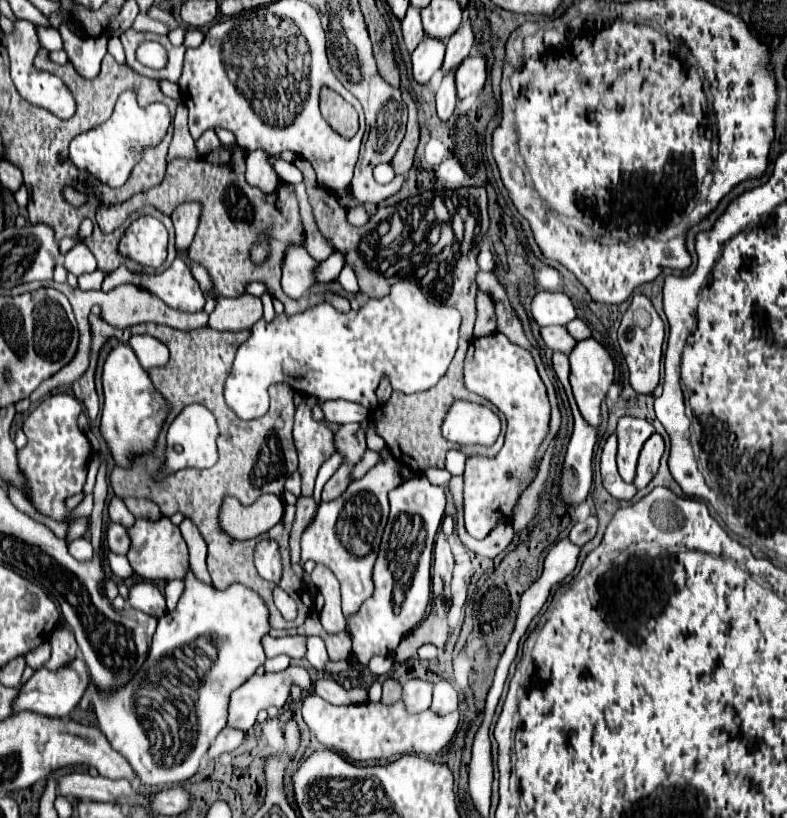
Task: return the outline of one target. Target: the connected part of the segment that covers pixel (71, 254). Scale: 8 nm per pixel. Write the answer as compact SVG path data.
M82 243L74 245L64 257L66 257L64 267L66 267L70 273L74 273L74 275L82 275L82 273L92 273L92 271L96 271L96 259L94 259L94 255L90 253L90 249L88 249L86 245L82 245Z

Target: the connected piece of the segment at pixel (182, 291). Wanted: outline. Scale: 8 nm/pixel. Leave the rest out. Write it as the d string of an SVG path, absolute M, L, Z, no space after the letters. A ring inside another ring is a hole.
M178 257L162 273L132 273L126 267L118 267L114 273L106 275L102 291L106 293L122 283L140 285L178 311L200 311L206 303L198 281L192 277L188 265Z

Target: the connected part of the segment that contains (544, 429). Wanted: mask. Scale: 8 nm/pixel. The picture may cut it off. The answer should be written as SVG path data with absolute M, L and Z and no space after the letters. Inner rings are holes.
M502 333L474 337L470 341L464 359L464 385L492 401L508 421L506 441L500 453L494 459L470 457L464 469L464 523L466 531L480 539L486 537L498 521L510 521L512 507L522 491L532 483L536 449L548 433L550 403L532 355L510 343Z

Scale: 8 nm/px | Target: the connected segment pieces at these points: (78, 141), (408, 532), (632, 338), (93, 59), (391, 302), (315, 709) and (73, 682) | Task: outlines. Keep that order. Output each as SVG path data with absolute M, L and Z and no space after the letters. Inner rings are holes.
M136 103L134 119L138 119L138 129L124 129L124 105L116 105L112 117L106 123L74 137L70 143L70 159L74 161L74 165L112 187L126 183L132 167L140 161L142 151L158 145L158 141L162 141L162 137L166 135L170 125L170 111L164 103L152 103L148 107L140 107Z
M414 475L412 479L404 481L396 489L388 493L390 499L390 517L382 535L382 545L378 549L378 561L374 565L374 593L370 599L366 599L358 613L354 617L348 617L348 629L352 637L352 655L356 657L358 663L366 665L374 655L392 655L402 637L406 637L418 621L424 617L426 607L430 603L430 563L432 563L432 549L434 549L434 537L440 529L442 515L444 515L444 505L446 505L446 495L444 487L432 485L424 475Z
M634 295L632 305L624 313L622 323L618 327L618 345L620 345L620 351L622 351L622 355L626 359L628 379L630 379L630 385L632 385L634 391L638 391L638 393L652 393L656 389L658 375L660 375L662 341L664 341L664 323L658 317L658 313L654 311L650 299L644 297L644 295ZM646 313L648 313L650 321L638 321L638 319L646 319Z
M60 25L58 27L60 35L62 35L62 43L64 49L68 53L68 59L74 63L76 71L82 77L90 77L94 79L100 73L100 61L106 55L106 45L108 45L108 35L98 35L98 37L90 37L90 39L82 39L76 33L72 33L68 29L68 25Z
M400 279L392 285L392 291L384 299L366 301L360 311L340 313L328 303L320 303L300 315L286 317L276 315L272 323L256 321L252 335L238 348L232 370L224 386L227 405L244 420L262 417L268 411L268 387L274 383L288 383L292 389L304 395L316 395L322 401L346 399L364 405L366 409L376 407L376 387L386 373L392 387L406 395L420 393L434 387L446 373L456 347L458 347L460 313L446 305L430 303L420 291L416 281Z
M306 693L300 701L300 713L316 735L316 739L324 747L332 747L344 753L352 761L388 761L392 757L410 755L410 753L424 753L434 757L440 753L452 739L460 723L460 713L454 711L446 717L438 717L436 713L424 711L410 715L404 709L404 703L398 701L394 705L382 703L362 703L362 705L332 705L318 697L316 693ZM432 725L432 727L426 727Z
M78 657L74 659L70 665L58 669L58 671L50 671L50 669L38 669L34 671L34 675L20 685L18 689L18 701L14 701L14 713L18 715L22 711L34 711L38 715L46 715L46 717L68 717L68 713L78 705L78 701L82 699L86 687L90 681L90 673L86 669L86 663Z

